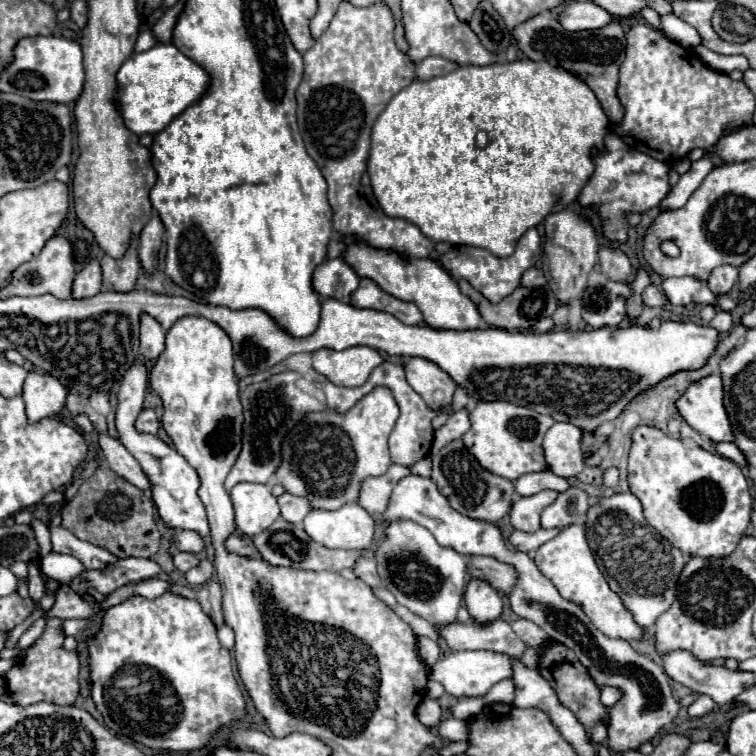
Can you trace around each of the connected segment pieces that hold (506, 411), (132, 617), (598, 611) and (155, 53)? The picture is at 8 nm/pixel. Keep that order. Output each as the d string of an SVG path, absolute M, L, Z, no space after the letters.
M502 400L496 402L478 402L470 412L472 428L464 434L466 448L476 456L482 468L496 472L496 476L504 476L506 480L518 480L528 472L542 472L546 468L542 440L546 430L554 424L550 416L532 412L524 406L514 406Z
M162 594L154 600L148 600L148 598L142 598L142 596L134 596L134 598L128 598L126 602L118 604L118 606L112 606L104 612L102 616L102 626L100 626L100 632L90 638L90 680L92 680L92 700L96 704L96 708L100 710L100 714L104 716L104 722L106 726L116 732L116 734L122 734L122 736L128 736L132 738L134 742L140 742L152 750L172 750L172 752L190 752L190 750L198 750L198 748L204 748L212 734L220 728L220 726L230 726L234 722L238 722L240 718L244 718L246 714L246 702L244 702L244 696L242 696L242 690L238 688L238 682L234 678L234 670L232 670L232 656L228 650L224 650L218 642L218 636L216 636L216 628L212 624L212 620L202 612L198 600L188 600L188 598L182 598L182 596L176 596L176 594Z
M572 524L572 526L564 528L556 538L542 544L536 550L534 562L540 568L540 572L552 580L552 584L556 586L560 596L564 596L566 600L572 600L574 604L580 604L580 608L588 614L592 624L596 624L596 628L600 632L604 632L608 638L620 638L620 640L640 640L642 638L644 630L634 622L632 614L626 610L622 600L608 588L594 556L588 548L582 526Z
M158 44L146 52L132 54L122 64L116 78L116 104L126 126L138 136L162 132L188 106L200 102L210 86L210 74L200 64L184 56L174 44Z

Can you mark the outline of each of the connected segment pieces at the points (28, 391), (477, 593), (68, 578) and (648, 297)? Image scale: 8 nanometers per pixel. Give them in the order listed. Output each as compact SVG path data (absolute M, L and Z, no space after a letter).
M32 370L26 376L22 398L26 402L26 416L30 422L38 422L46 416L58 414L64 408L66 388L54 376Z
M472 578L466 588L464 600L466 600L466 608L476 624L490 624L492 620L498 620L502 614L500 594L484 580Z
M50 552L44 560L42 560L42 572L52 578L58 580L62 584L72 582L76 576L80 576L82 572L82 562L70 554L56 554Z
M652 284L644 290L642 300L644 300L644 304L646 304L646 306L658 306L658 308L662 308L662 306L668 302L668 300L666 300L666 296L664 296L656 286L652 286Z

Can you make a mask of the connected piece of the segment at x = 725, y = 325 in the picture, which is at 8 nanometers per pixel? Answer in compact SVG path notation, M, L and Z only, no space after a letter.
M718 310L718 314L716 314L716 316L714 316L714 320L710 322L710 326L724 334L724 332L728 332L728 330L730 330L730 326L732 326L732 316L730 316L728 312L724 312L724 310Z

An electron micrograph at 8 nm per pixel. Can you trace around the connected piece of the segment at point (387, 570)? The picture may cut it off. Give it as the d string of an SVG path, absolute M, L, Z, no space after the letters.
M394 522L386 530L386 540L374 552L382 586L386 586L400 604L422 616L436 628L456 622L466 586L464 556L452 548L442 548L436 538L416 522Z

